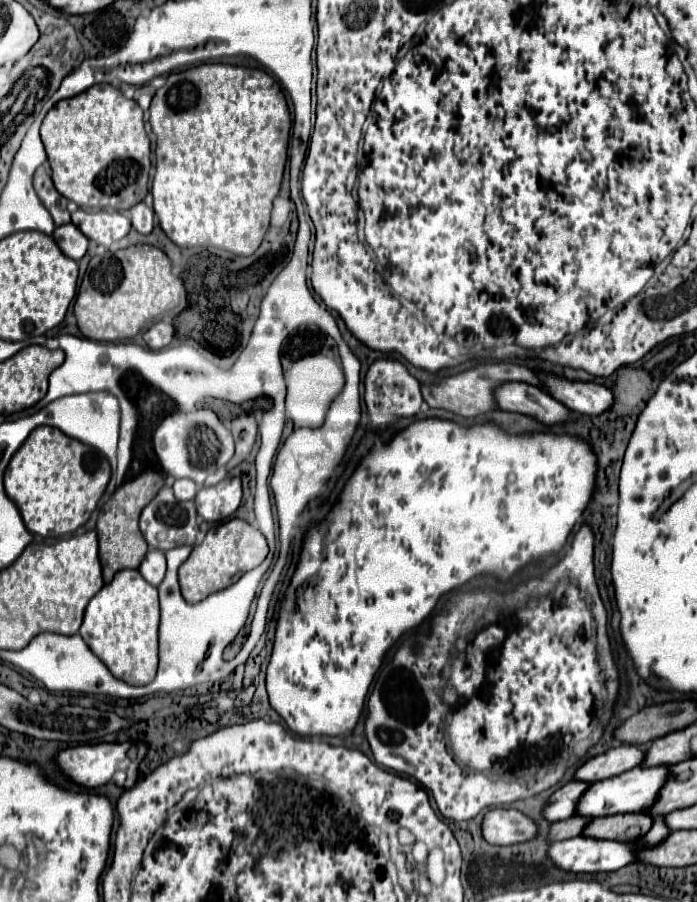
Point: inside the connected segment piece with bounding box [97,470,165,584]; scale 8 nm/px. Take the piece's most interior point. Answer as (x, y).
(121, 545)

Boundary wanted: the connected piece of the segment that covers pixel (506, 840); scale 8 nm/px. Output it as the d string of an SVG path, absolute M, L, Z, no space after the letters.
M493 808L483 816L483 838L495 846L517 844L533 838L537 834L537 826L519 810Z

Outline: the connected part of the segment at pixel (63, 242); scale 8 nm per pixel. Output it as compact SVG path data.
M63 224L63 226L55 228L53 238L59 244L59 248L63 250L63 254L67 254L73 260L81 260L87 252L87 242L89 240L73 224Z

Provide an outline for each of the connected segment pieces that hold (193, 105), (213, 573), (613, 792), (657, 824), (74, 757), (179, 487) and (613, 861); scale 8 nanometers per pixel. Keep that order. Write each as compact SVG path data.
M201 64L195 66L191 70L183 70L183 72L173 72L167 76L167 82L163 88L159 88L151 100L151 108L149 108L149 124L153 134L157 136L157 162L155 162L155 178L153 178L153 188L151 194L147 194L144 201L152 205L153 210L159 218L159 224L163 228L163 232L167 234L167 238L181 246L181 248L191 248L191 246L215 246L239 256L251 256L267 228L269 228L269 214L271 214L271 204L273 198L279 194L281 188L281 180L283 180L283 170L285 170L285 162L287 162L287 142L289 142L289 130L291 130L291 116L289 116L289 108L287 108L287 100L281 92L281 86L277 84L277 80L273 80L267 72L259 70L259 68L241 68L241 66L231 66L231 64Z
M231 518L211 528L205 540L193 546L189 558L179 566L179 584L181 584L183 598L189 604L197 604L205 600L209 594L229 588L231 582L237 582L245 572L259 566L265 560L267 552L269 548L267 548L265 536L245 520Z
M655 766L655 768L633 768L633 770L627 770L619 776L589 784L589 788L581 794L581 798L577 802L575 814L583 816L583 818L597 818L597 816L641 812L657 800L657 794L667 778L669 778L667 766Z
M657 816L655 822L653 822L653 828L647 832L647 836L641 838L641 844L643 842L647 842L647 844L659 844L663 838L667 838L667 834L669 834L669 828L665 826L663 816Z
M101 742L101 744L83 744L83 746L75 746L75 748L67 748L67 750L61 750L59 756L57 756L57 764L61 766L61 770L77 784L85 786L85 788L97 788L97 786L103 786L107 784L113 774L117 770L123 770L127 775L124 783L125 789L130 789L135 782L137 782L137 776L139 776L139 764L143 762L143 758L147 756L149 752L149 746L145 742L115 742L115 744L107 744L107 742Z
M175 480L173 492L177 500L193 500L197 494L197 484L193 484L191 480Z
M577 836L571 840L553 842L547 850L547 858L565 872L613 872L635 862L637 844L639 842L623 844L613 840L593 840Z

